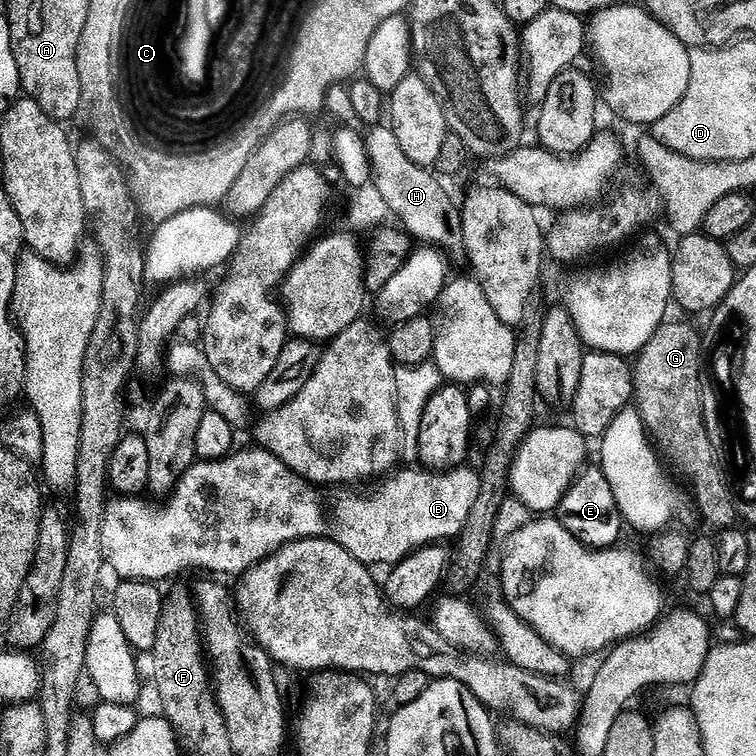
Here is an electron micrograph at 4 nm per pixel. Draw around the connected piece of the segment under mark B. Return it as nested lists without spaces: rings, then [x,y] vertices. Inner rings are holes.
[[[412,466],[406,468],[399,478],[392,480],[393,478],[387,479],[384,483],[386,483],[382,489],[380,489],[376,494],[364,498],[362,496],[356,496],[349,500],[347,506],[340,506],[336,510],[336,522],[338,524],[338,532],[336,539],[337,542],[344,548],[350,555],[355,559],[360,561],[363,564],[368,565],[370,568],[375,568],[375,566],[386,566],[388,568],[393,567],[399,564],[401,561],[405,559],[405,557],[412,555],[413,552],[425,546],[432,546],[439,542],[444,542],[440,540],[448,540],[450,538],[458,538],[461,535],[461,532],[465,528],[465,524],[468,520],[468,516],[470,516],[470,511],[472,510],[475,502],[477,502],[479,498],[479,494],[481,494],[481,482],[479,475],[474,471],[474,473],[470,472],[467,474],[466,478],[462,476],[456,476],[460,474],[455,474],[452,472],[438,472],[434,473],[428,471],[427,469]]]

